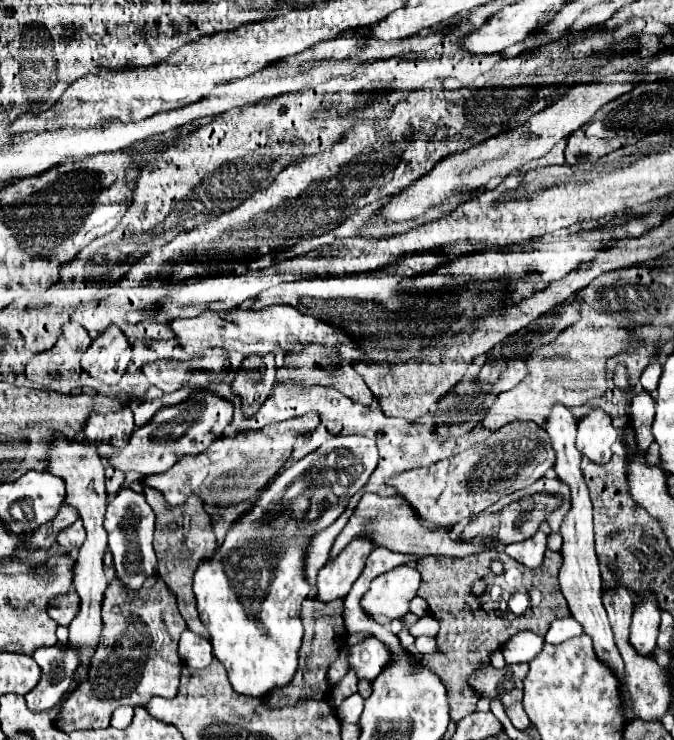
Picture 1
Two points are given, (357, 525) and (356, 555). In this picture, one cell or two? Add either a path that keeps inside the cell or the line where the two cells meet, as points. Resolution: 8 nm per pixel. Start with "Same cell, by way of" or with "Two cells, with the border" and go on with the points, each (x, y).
Two cells, with the border (330, 560), (334, 560), (338, 555), (341, 555), (346, 550), (346, 547), (357, 538), (365, 538), (366, 541), (372, 542), (375, 547)

